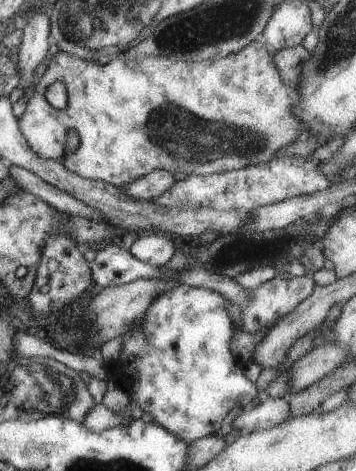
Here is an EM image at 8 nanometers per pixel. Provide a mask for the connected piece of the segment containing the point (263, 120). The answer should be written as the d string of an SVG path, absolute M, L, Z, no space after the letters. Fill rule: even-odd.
M255 40L236 50L235 54L229 54L225 58L217 58L213 62L181 62L181 60L171 60L171 58L159 58L159 56L151 56L151 58L141 58L141 60L124 60L122 52L118 52L111 56L98 57L96 59L80 59L71 54L59 52L50 62L46 64L46 69L42 76L38 78L29 98L26 102L24 112L17 118L17 124L27 146L35 153L44 159L56 160L61 162L61 166L77 174L84 179L101 181L105 184L121 188L127 186L129 182L135 178L141 178L144 174L152 170L163 169L167 172L183 172L186 175L212 175L219 174L225 171L237 170L244 166L256 165L270 161L273 156L283 147L291 142L295 142L298 137L304 132L301 124L295 120L295 114L291 114L291 106L294 100L287 86L281 82L279 72L275 70L273 62L271 62L271 54L260 45L259 40ZM61 80L65 86L65 96L67 102L63 110L53 108L46 99L46 90L50 84ZM67 130L75 130L79 134L79 144L76 149L70 153L65 153L65 140Z

